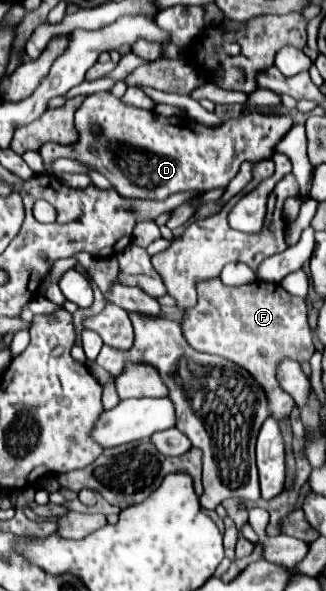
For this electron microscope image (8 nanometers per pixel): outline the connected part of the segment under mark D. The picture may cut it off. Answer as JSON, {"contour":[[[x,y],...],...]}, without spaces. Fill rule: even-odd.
{"contour":[[[97,92],[89,94],[83,104],[79,106],[77,114],[77,128],[81,130],[81,138],[77,144],[71,146],[61,146],[47,142],[39,148],[41,158],[45,160],[45,166],[51,168],[53,158],[79,158],[81,162],[93,164],[103,176],[109,178],[109,182],[115,186],[115,190],[123,198],[131,200],[165,200],[171,194],[177,192],[207,192],[213,188],[225,188],[233,176],[239,172],[239,166],[243,162],[255,162],[255,160],[267,160],[275,154],[275,146],[279,140],[289,132],[293,126],[293,116],[291,114],[263,114],[263,112],[249,112],[241,114],[239,118],[229,118],[217,128],[209,128],[199,124],[197,120],[189,116],[159,116],[151,110],[135,108],[131,104],[121,102],[117,96],[111,92]],[[91,124],[97,124],[101,128],[101,134],[95,136],[91,132]]]}

